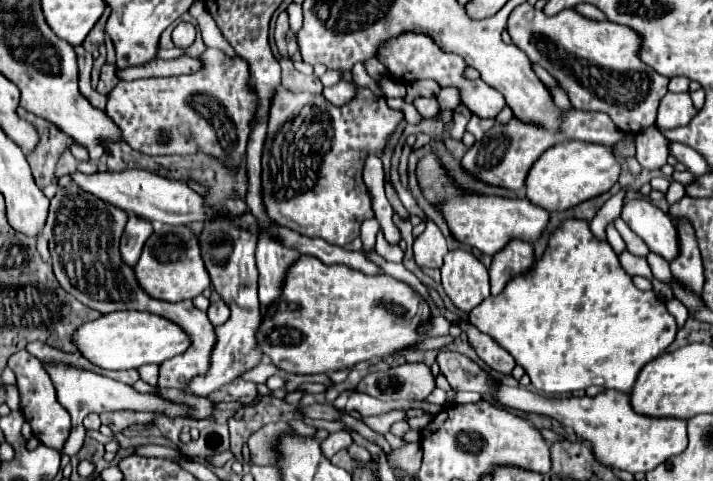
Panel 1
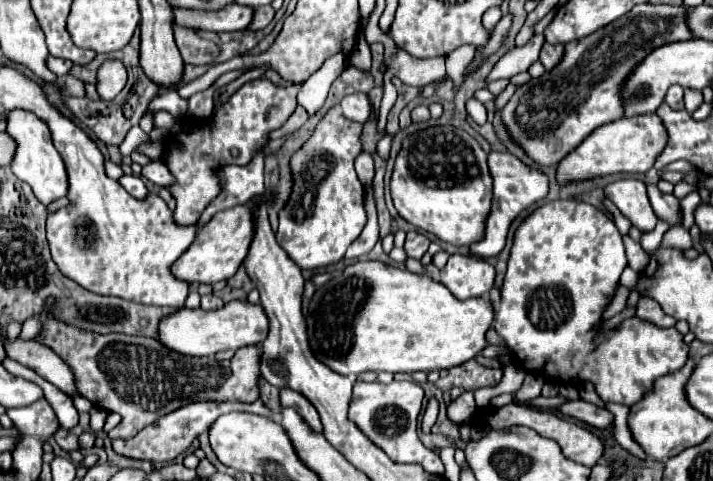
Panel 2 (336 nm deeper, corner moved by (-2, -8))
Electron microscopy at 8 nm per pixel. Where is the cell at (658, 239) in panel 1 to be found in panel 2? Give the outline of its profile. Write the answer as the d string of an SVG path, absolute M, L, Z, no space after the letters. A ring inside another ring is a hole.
M623 178L603 188L605 196L623 212L625 218L641 232L649 232L657 224L657 216L647 198L645 184L637 178Z

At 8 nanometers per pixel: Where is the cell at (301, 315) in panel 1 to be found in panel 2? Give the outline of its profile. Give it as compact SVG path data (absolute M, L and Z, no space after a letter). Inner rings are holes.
M363 260L349 264L339 278L333 278L323 290L317 290L309 310L307 310L307 334L315 356L327 364L331 370L357 376L367 370L377 372L431 372L461 366L481 354L487 346L487 330L495 318L493 304L485 298L479 300L455 300L441 282L433 280L427 274L413 274L383 262Z

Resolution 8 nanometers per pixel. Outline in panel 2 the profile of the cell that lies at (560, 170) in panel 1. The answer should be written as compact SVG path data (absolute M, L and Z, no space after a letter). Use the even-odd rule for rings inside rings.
M657 114L619 118L591 132L591 136L587 136L583 144L575 148L575 152L569 152L559 162L557 180L559 184L565 184L571 180L585 180L585 178L605 176L605 174L615 174L615 172L645 174L649 168L653 168L665 144L667 144L667 128L663 128L663 120L659 120Z

